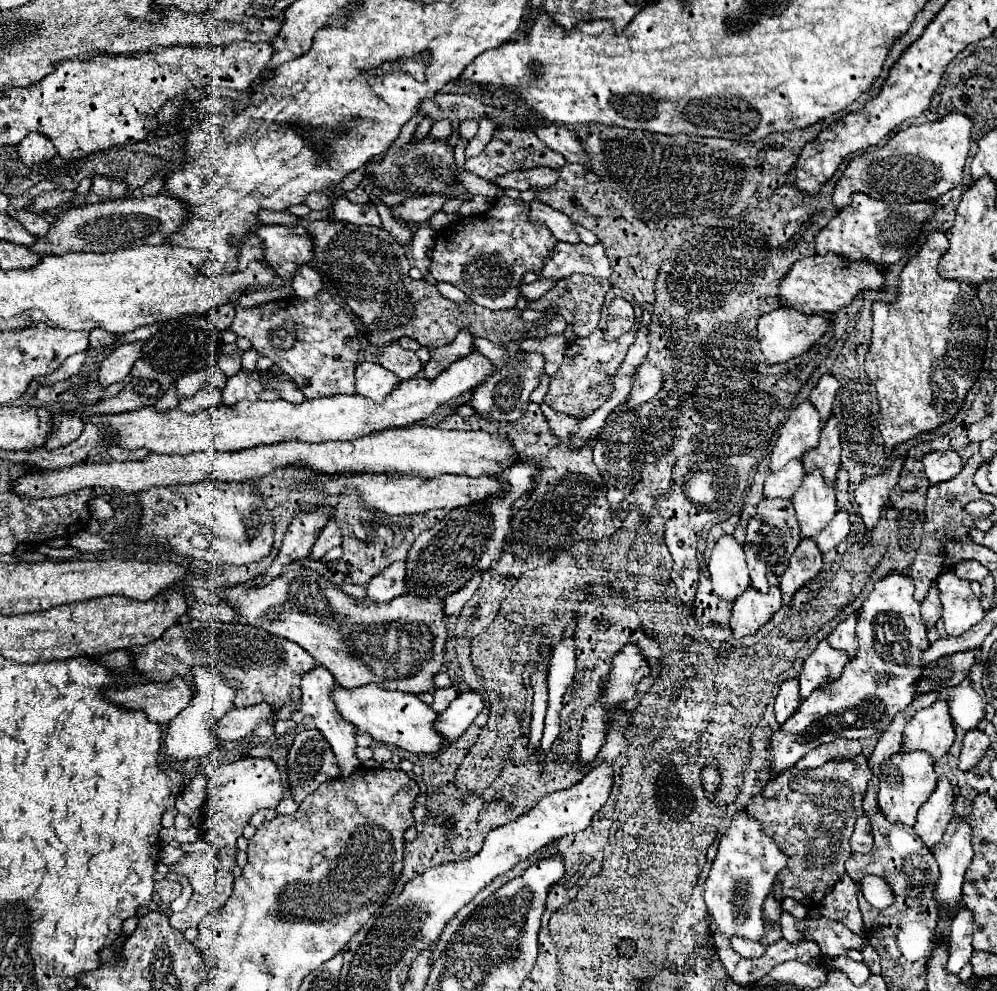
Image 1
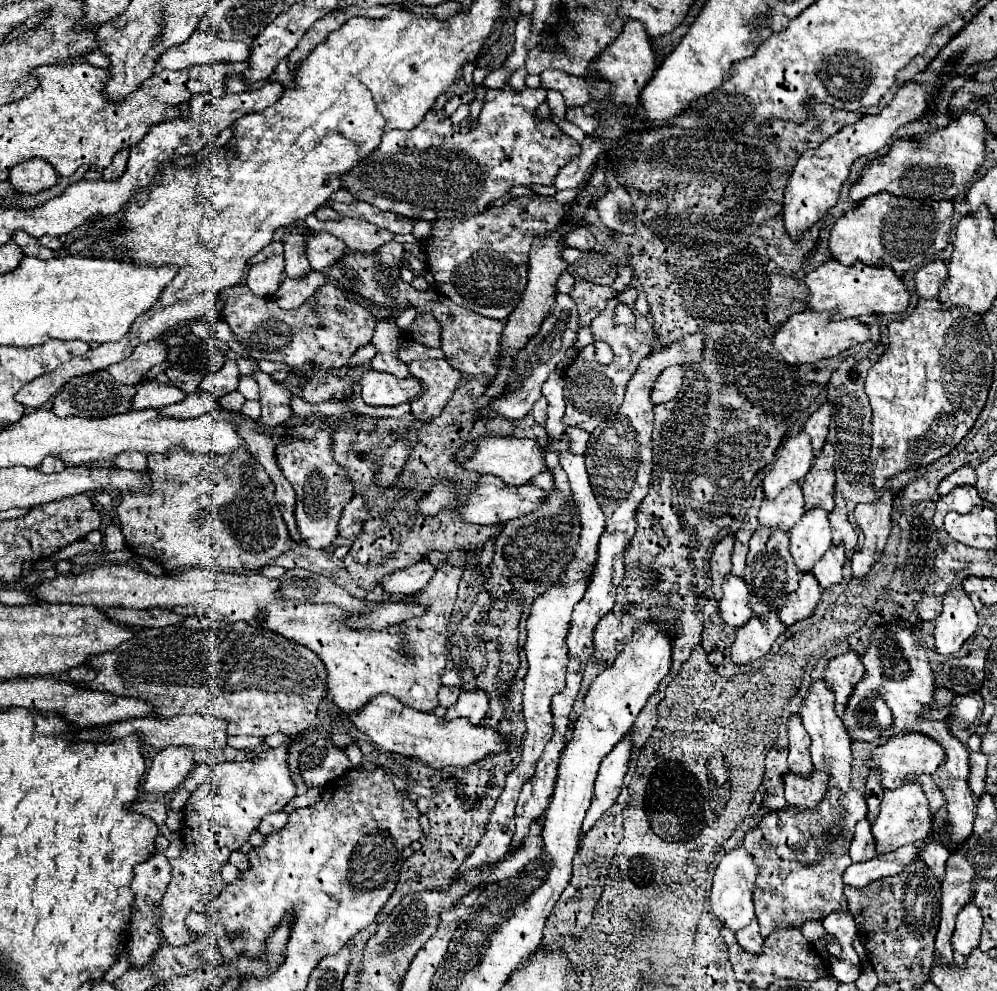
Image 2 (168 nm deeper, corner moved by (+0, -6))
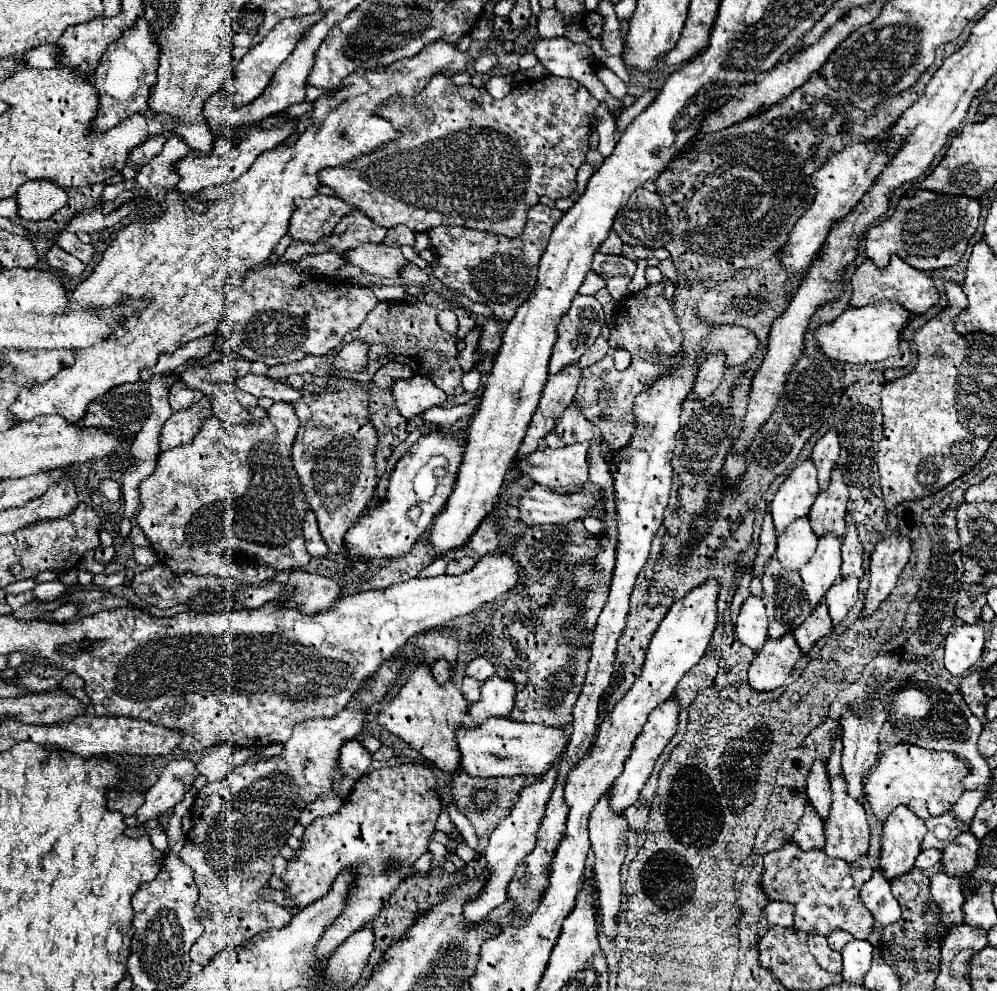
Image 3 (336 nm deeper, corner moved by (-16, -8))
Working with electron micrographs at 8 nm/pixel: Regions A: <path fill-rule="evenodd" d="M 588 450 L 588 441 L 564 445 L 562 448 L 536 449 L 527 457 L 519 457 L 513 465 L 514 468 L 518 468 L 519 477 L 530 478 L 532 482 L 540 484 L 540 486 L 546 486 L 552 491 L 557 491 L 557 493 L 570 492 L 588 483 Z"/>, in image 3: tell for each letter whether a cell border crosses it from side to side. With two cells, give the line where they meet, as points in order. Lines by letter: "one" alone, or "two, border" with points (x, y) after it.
A: one

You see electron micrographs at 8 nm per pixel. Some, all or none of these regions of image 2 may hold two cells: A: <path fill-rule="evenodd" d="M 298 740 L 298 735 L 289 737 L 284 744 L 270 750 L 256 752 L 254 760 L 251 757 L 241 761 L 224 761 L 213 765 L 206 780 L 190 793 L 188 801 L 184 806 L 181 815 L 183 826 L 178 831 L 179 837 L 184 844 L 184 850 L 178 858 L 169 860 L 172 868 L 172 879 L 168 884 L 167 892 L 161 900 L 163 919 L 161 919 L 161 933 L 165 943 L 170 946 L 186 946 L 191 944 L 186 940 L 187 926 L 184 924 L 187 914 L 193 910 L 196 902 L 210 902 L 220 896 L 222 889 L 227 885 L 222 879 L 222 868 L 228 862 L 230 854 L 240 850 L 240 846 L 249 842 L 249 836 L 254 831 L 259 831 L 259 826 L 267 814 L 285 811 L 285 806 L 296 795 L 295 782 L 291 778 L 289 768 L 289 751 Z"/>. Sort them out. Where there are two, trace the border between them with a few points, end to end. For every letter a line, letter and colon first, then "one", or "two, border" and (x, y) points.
A: one

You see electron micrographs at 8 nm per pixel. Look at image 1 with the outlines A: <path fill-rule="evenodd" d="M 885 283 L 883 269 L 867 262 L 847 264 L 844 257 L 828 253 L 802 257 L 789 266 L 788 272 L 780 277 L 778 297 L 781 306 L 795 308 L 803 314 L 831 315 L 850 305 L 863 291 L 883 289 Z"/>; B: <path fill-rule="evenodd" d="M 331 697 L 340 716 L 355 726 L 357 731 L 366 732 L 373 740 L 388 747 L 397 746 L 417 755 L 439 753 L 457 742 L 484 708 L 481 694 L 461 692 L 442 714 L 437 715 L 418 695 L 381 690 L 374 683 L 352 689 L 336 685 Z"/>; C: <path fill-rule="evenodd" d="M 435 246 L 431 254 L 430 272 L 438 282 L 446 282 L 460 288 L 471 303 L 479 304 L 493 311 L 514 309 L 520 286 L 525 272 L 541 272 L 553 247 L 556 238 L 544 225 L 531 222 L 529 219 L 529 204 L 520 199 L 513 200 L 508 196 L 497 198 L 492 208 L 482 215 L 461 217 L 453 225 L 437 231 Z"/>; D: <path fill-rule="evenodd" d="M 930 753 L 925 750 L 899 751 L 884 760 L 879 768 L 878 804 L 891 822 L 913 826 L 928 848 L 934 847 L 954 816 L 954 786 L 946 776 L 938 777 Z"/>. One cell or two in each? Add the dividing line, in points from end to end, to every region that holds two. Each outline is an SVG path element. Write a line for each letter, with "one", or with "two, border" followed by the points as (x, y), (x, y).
A: one
B: two, border (437, 715), (433, 721), (432, 728), (440, 737), (441, 749)
C: one
D: two, border (939, 778), (931, 793), (919, 808), (913, 827)

